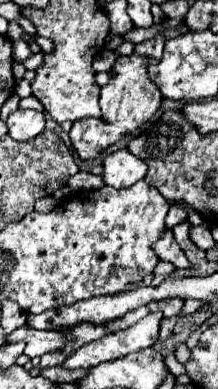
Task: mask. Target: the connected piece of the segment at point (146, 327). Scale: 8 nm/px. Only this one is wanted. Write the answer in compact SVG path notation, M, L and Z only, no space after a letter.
M150 313L150 315L146 315L146 319L138 321L136 325L132 325L128 329L122 329L108 337L102 337L100 341L92 341L88 345L80 347L78 351L74 351L70 355L70 359L66 359L62 363L62 367L90 369L104 361L114 361L114 359L126 357L128 353L146 349L146 347L154 345L158 339L160 319L162 319L162 315Z

